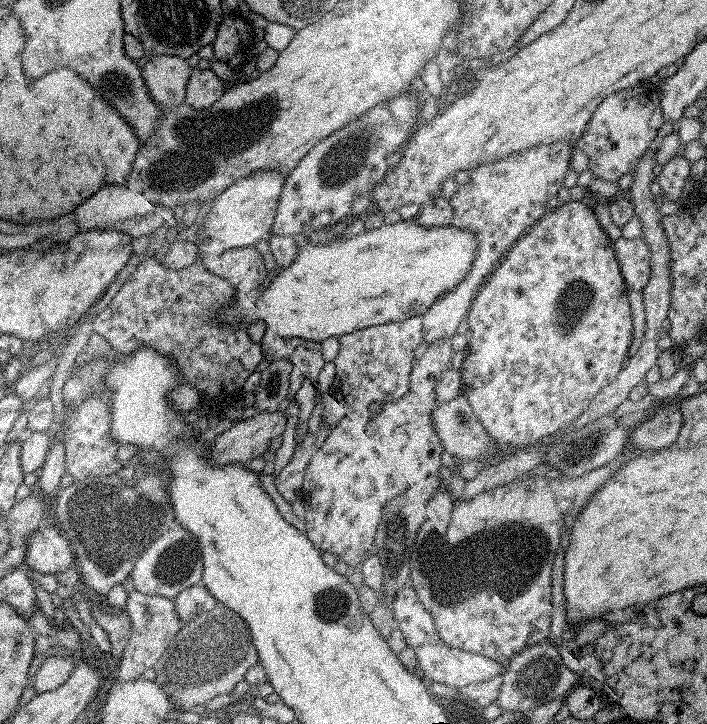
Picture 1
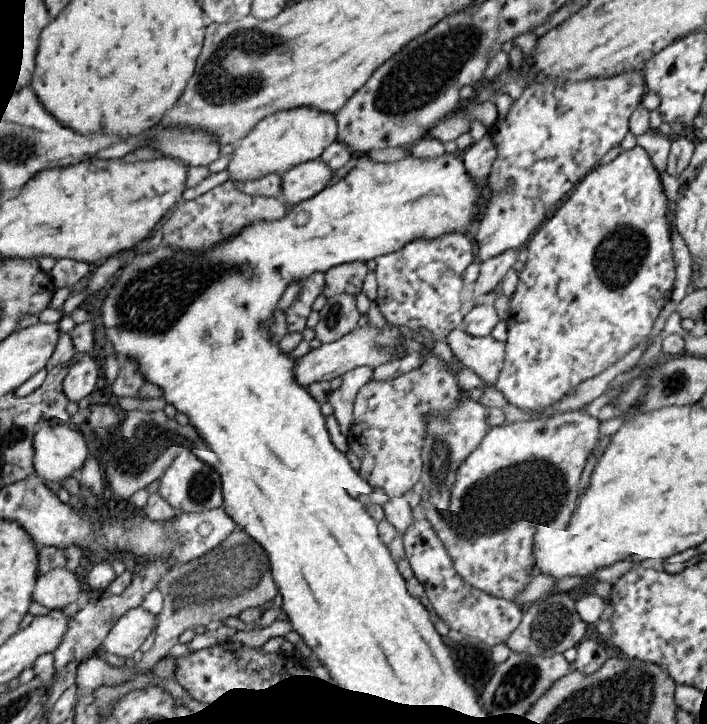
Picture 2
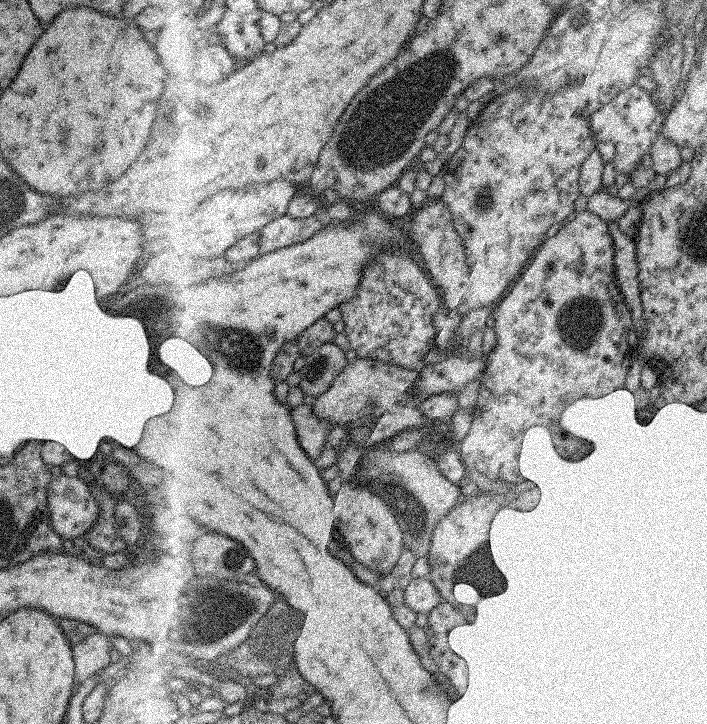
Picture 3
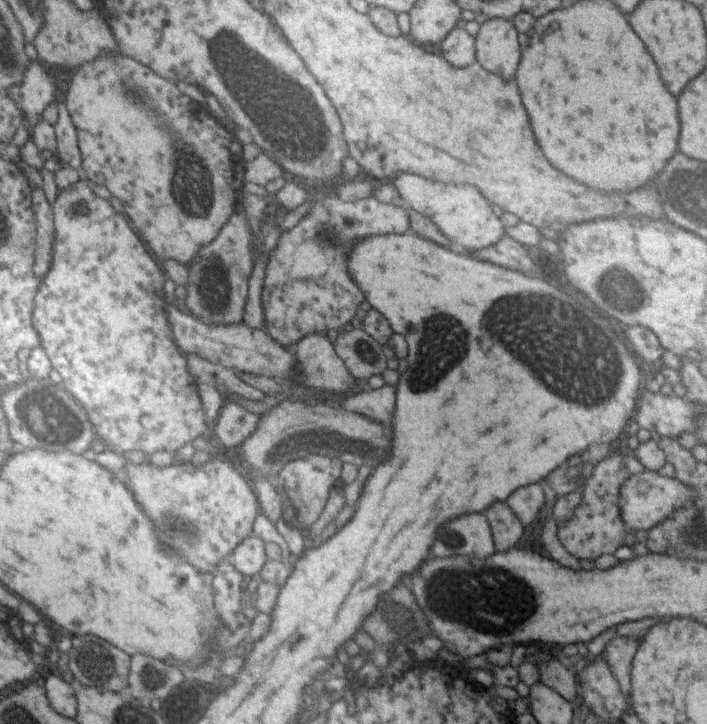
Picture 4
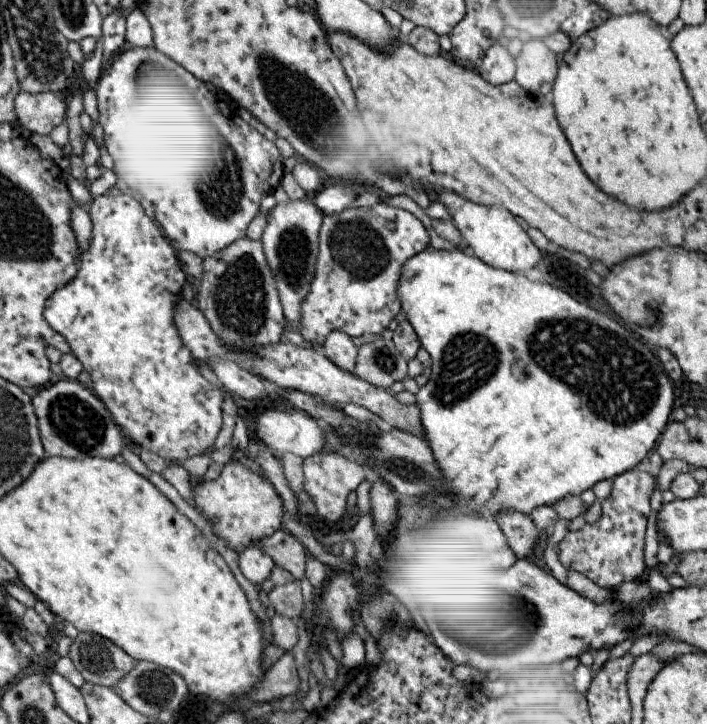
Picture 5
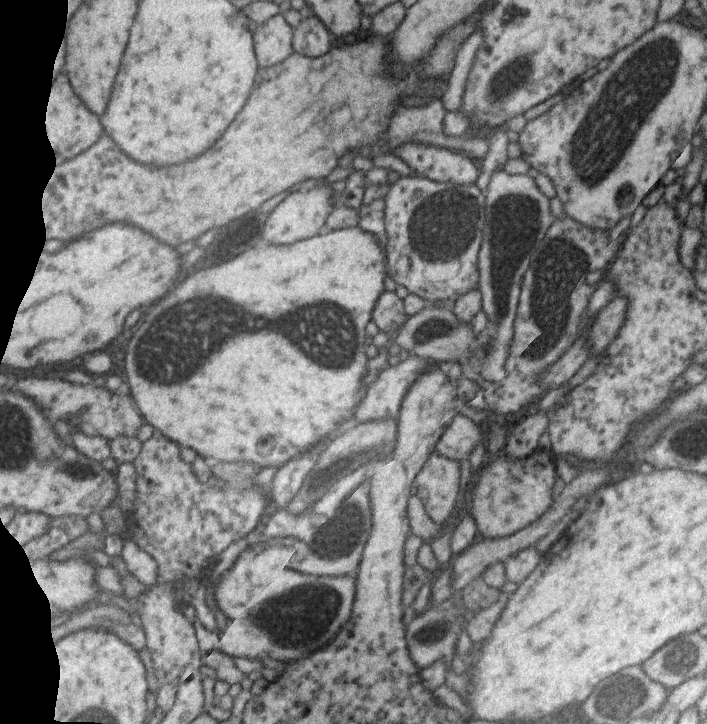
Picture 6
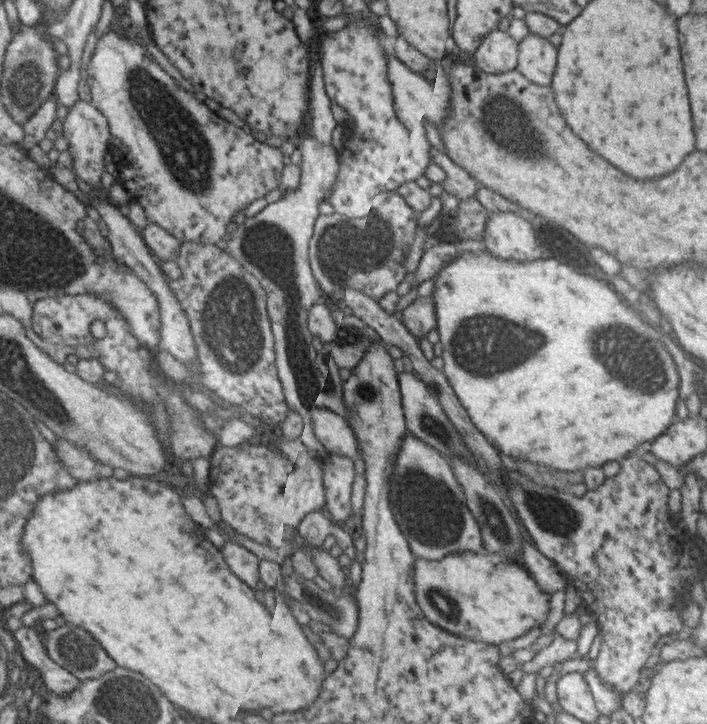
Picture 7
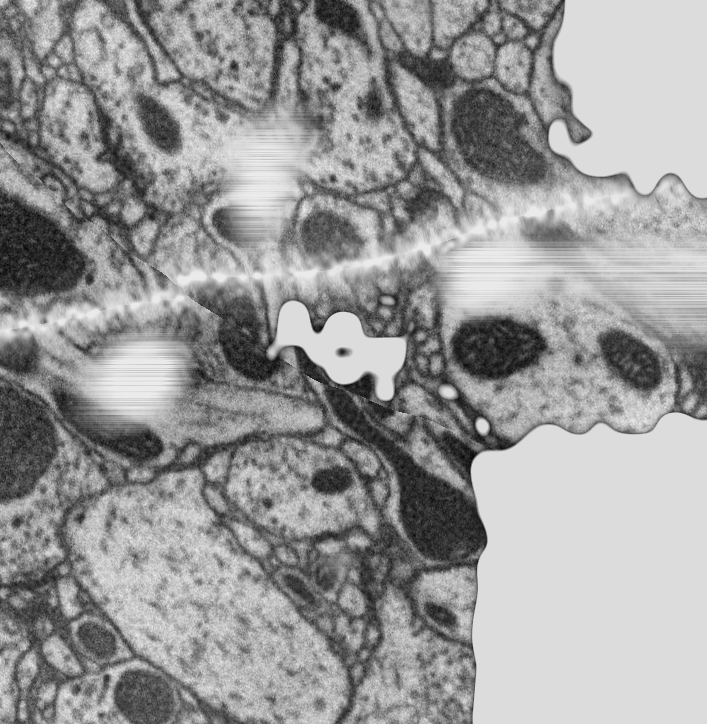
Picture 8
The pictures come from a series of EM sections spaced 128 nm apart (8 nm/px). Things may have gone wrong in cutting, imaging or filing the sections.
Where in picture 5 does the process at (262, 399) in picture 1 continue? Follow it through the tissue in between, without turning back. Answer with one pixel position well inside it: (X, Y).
(378, 364)

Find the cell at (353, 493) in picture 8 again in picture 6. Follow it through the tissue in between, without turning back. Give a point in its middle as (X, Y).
(510, 495)

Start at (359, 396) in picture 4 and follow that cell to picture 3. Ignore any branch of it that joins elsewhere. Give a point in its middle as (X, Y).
(312, 433)

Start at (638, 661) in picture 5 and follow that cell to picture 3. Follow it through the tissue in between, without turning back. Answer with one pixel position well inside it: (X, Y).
(93, 656)

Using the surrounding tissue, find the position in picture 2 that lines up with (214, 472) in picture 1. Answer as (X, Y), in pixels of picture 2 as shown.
(263, 405)

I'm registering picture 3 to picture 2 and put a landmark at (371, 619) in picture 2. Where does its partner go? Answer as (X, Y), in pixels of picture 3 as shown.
(393, 710)

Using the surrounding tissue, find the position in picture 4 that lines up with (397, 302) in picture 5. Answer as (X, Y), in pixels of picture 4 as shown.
(368, 287)

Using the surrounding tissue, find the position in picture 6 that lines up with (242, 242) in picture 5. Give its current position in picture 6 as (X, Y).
(559, 223)

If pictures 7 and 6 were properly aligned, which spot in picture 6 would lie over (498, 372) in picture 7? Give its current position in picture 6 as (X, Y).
(303, 357)

